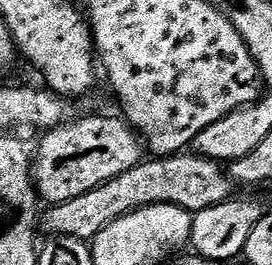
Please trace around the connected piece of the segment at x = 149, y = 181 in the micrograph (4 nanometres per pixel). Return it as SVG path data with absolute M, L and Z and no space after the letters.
M178 153L150 160L150 163L149 160L143 161L135 169L127 169L127 173L99 185L91 193L83 193L83 197L50 206L49 216L46 219L44 216L43 223L45 221L57 235L70 235L91 241L103 229L107 229L111 221L138 211L140 207L170 203L187 212L196 213L220 203L228 203L234 194L235 184L220 162L205 159L196 153Z

